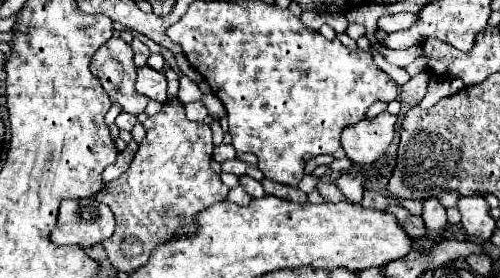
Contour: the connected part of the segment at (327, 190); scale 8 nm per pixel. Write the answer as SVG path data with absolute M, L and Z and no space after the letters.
M319 182L317 185L317 190L322 195L322 197L332 203L337 203L339 200L347 200L347 198L343 198L343 194L341 194L341 190L339 190L339 186L335 186L333 182Z

